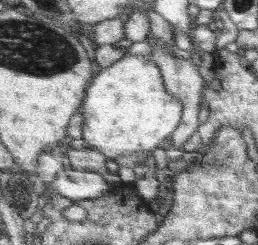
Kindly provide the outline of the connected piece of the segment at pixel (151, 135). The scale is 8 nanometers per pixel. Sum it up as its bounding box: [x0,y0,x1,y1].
[81,56,183,160]

